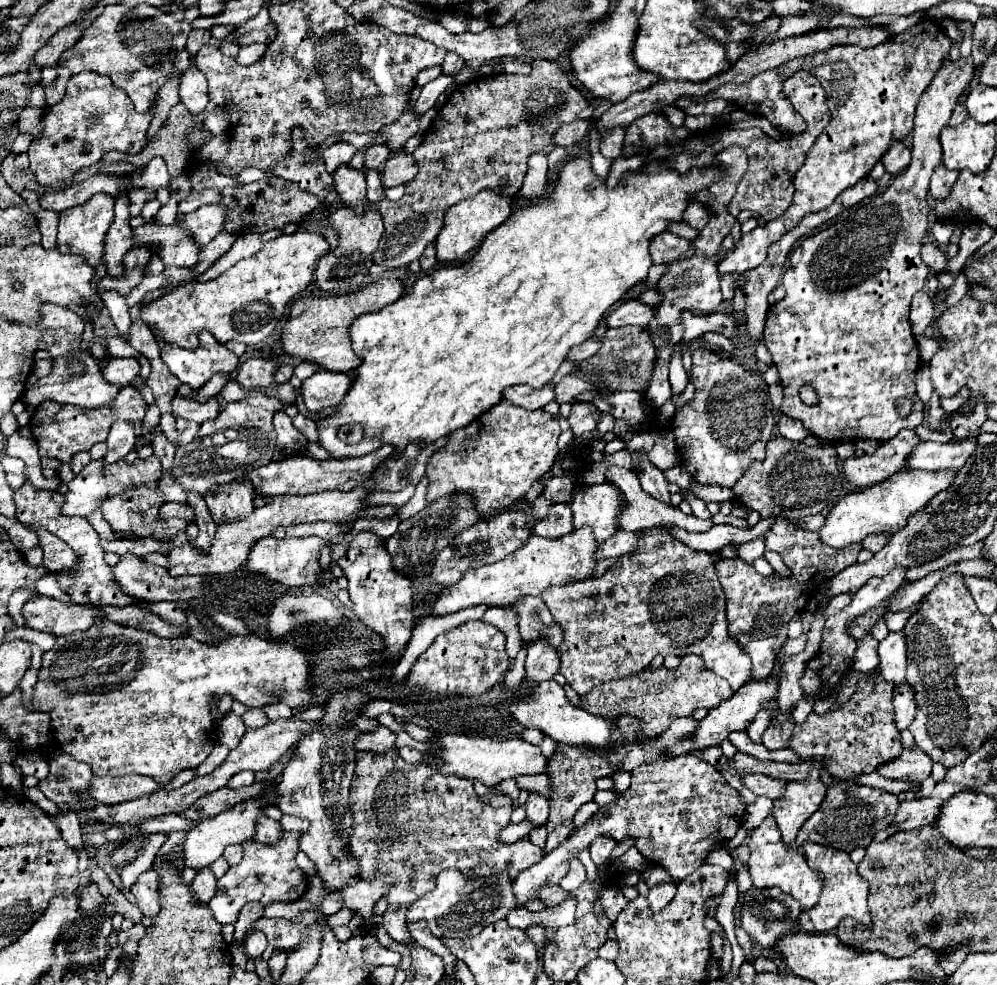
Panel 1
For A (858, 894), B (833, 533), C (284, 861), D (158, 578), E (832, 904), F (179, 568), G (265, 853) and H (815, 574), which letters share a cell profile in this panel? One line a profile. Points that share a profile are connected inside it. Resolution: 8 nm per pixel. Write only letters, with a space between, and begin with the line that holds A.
A E
B
C G
D
F
H

